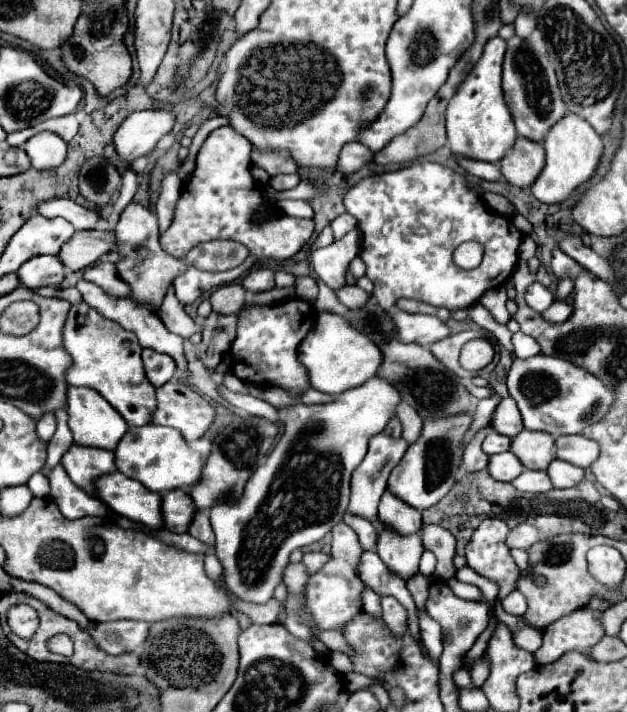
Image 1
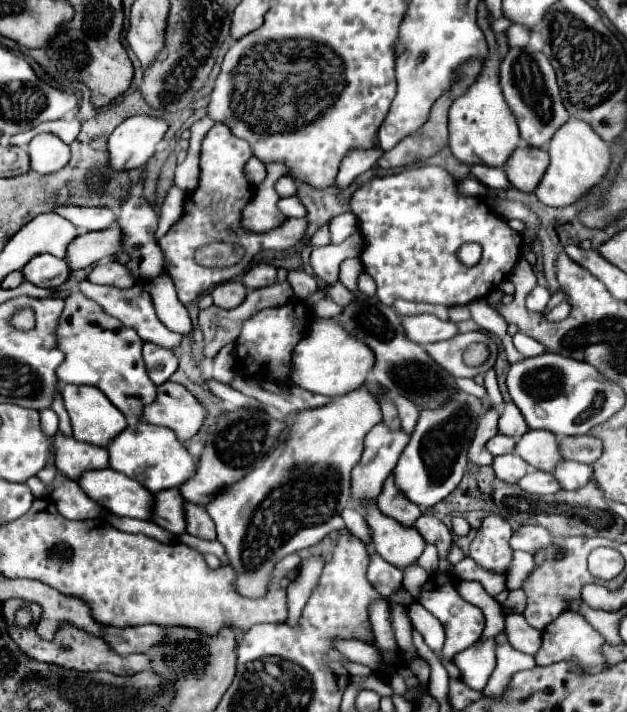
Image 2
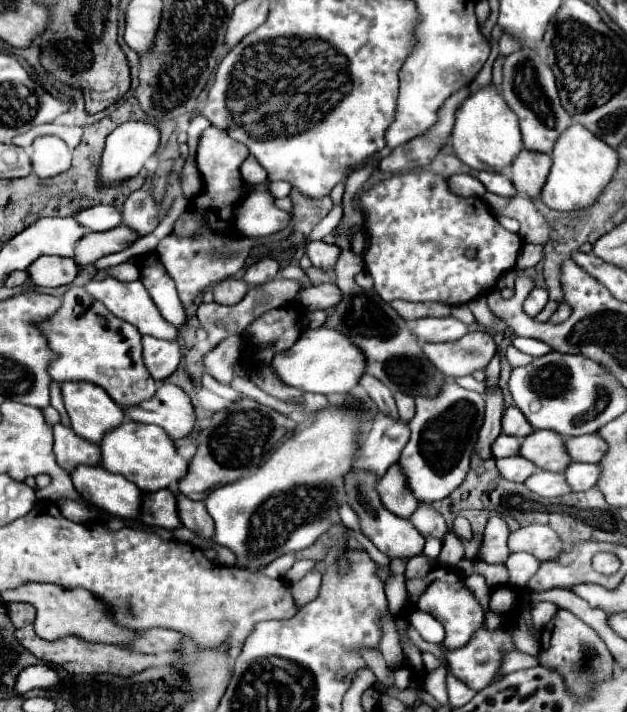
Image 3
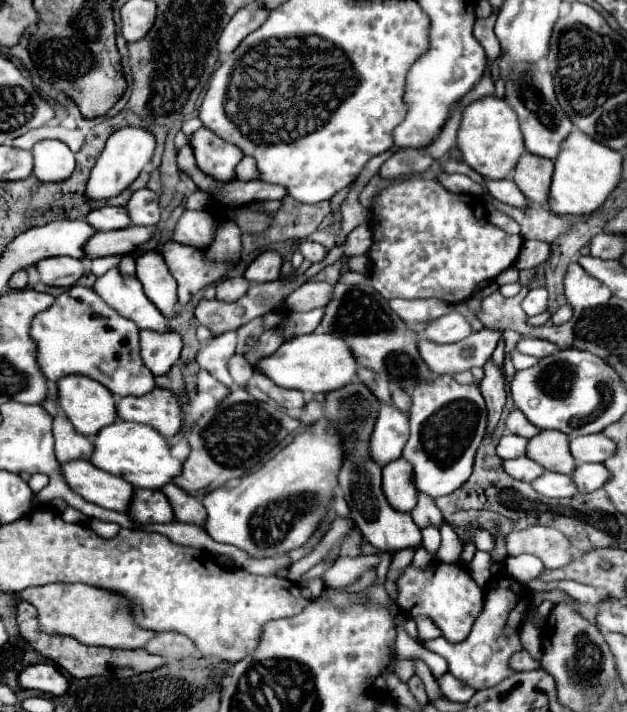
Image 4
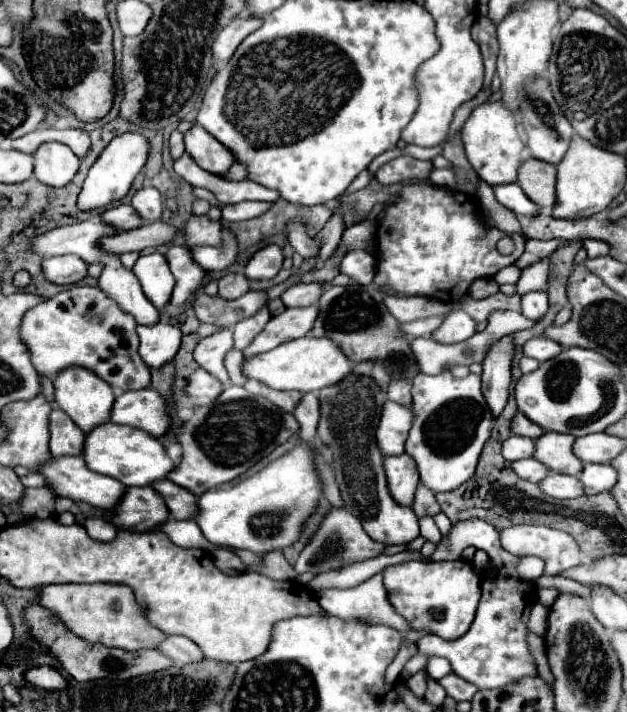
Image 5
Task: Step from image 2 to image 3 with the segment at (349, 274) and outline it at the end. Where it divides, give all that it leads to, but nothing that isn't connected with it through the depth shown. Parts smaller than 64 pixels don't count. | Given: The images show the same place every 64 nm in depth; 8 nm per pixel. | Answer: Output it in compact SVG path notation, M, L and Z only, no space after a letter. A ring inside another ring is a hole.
M350 248L342 250L340 262L336 264L336 284L340 286L344 300L334 308L334 312L330 312L326 324L338 332L344 332L364 354L368 354L368 374L376 376L392 392L402 392L412 398L438 396L446 376L424 356L422 346L412 336L408 322L400 318L390 304L384 304L374 290L362 290L354 282L354 276L362 270L362 256L354 254Z

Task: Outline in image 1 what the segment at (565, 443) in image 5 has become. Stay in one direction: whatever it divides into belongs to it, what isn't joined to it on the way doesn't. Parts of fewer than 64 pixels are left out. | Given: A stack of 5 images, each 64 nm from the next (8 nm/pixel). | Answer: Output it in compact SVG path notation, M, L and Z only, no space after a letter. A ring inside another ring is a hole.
M522 430L512 438L510 452L530 470L546 470L554 460L554 438L546 432L528 432Z

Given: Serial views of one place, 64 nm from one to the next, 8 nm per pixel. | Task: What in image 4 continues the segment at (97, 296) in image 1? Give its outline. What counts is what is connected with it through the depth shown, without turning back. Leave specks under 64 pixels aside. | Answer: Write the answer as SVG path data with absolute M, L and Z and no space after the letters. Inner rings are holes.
M114 268L96 280L92 290L98 292L98 296L112 310L132 320L140 330L154 330L160 334L172 330L168 320L144 294L144 288L138 278L122 276L118 268Z

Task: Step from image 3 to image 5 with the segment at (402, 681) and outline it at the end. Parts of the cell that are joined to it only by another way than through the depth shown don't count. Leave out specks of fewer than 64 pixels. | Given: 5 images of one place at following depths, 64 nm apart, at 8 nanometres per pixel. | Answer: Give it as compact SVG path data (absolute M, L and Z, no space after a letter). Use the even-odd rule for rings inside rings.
M470 518L452 526L450 538L448 540L442 538L442 542L436 546L436 552L430 558L454 560L460 558L463 550L469 546L484 550L492 560L492 568L482 578L482 598L470 630L460 640L452 640L452 642L434 634L424 636L422 640L418 640L418 654L406 662L402 672L412 676L426 666L426 660L430 656L442 656L450 662L452 672L456 676L474 684L478 690L502 688L504 684L510 684L516 678L536 674L536 664L526 644L526 632L528 632L526 622L532 606L536 604L536 586L518 576L516 564L520 558L508 554L500 546L496 528L478 518Z

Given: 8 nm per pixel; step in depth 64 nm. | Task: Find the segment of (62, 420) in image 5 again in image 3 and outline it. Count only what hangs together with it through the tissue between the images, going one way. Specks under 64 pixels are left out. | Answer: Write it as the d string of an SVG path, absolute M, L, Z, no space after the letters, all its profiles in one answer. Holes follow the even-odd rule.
M62 424L54 426L54 454L60 468L66 472L72 472L76 466L100 466L102 464L102 452L98 444L92 444L88 440L80 440L72 428L66 428Z

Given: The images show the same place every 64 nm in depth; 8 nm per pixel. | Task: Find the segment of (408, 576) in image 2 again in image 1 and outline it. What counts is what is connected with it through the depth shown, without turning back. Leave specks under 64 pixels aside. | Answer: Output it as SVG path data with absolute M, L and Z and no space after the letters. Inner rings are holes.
M418 572L418 574L412 576L410 580L406 581L406 587L410 590L416 606L420 610L426 608L426 600L428 600L428 592L430 592L430 577L424 576Z

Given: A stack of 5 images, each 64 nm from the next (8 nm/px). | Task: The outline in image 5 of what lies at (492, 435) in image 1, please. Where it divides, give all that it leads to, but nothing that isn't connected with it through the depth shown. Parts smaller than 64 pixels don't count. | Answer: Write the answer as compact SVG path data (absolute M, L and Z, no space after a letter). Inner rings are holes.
M512 434L508 440L502 442L502 456L508 462L520 460L520 458L530 458L532 456L532 444L534 444L532 438Z

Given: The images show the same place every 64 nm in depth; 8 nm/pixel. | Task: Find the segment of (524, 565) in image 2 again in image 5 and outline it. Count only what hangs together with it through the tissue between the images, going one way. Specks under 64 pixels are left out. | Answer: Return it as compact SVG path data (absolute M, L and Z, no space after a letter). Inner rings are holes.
M524 556L518 567L518 573L526 580L534 581L544 573L545 563L536 556Z

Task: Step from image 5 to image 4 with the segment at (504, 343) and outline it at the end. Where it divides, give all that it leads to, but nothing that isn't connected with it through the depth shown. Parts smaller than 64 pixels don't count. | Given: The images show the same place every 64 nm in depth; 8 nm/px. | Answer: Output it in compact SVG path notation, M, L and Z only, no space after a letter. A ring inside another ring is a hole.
M492 360L484 366L484 378L480 382L480 390L482 396L486 400L486 408L488 408L488 426L486 426L486 434L490 436L500 420L502 408L506 404L506 392L504 392L504 376L502 376L502 368L494 366Z

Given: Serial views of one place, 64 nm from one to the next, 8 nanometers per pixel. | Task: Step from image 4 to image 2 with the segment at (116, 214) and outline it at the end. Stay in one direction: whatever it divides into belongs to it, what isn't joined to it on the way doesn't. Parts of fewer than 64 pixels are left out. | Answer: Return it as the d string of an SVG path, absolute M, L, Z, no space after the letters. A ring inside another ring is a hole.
M60 206L54 208L56 214L70 220L80 232L104 230L114 224L116 216L110 208L80 208L80 206Z

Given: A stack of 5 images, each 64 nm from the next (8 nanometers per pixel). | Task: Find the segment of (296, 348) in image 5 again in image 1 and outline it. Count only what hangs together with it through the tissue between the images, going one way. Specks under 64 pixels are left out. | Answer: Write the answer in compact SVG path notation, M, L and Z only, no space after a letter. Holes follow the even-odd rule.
M320 312L312 332L308 332L308 336L298 346L298 360L308 368L310 384L314 390L326 394L340 394L372 378L382 366L384 354L370 336L356 330L344 316Z

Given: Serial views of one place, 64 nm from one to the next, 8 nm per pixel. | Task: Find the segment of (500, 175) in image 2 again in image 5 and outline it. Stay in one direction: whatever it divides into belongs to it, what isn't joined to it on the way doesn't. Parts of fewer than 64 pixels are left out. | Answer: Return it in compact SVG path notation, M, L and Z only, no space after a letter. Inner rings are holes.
M512 182L512 184L498 184L494 188L494 194L496 194L496 200L502 206L510 208L516 214L532 216L532 212L538 212L538 206L522 192L522 188L516 182Z

